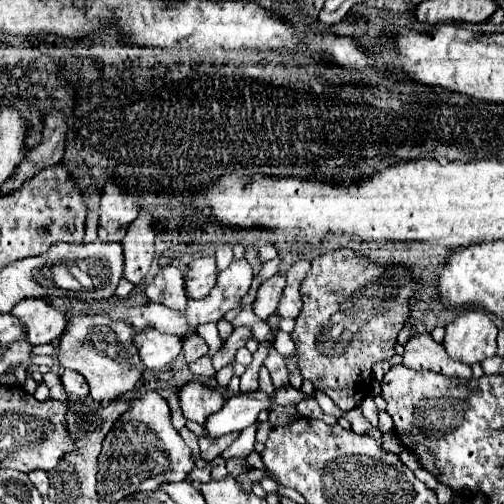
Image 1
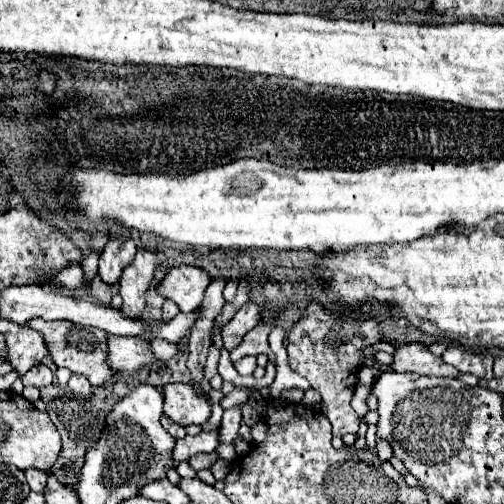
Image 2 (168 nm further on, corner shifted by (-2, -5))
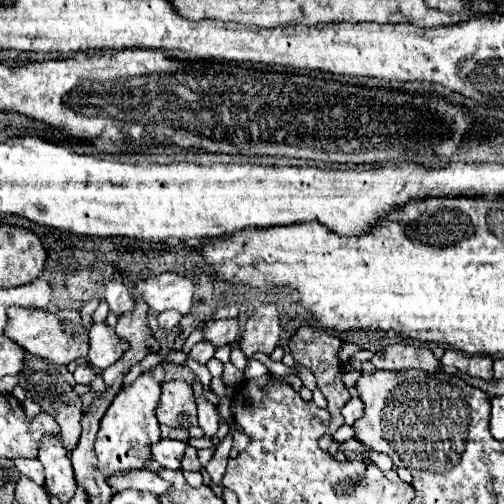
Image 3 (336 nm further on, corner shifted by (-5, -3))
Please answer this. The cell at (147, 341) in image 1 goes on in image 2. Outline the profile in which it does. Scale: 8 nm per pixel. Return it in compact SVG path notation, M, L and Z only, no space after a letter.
M107 334L107 342L107 362L109 366L113 366L113 370L119 370L123 376L133 376L137 370L157 362L157 358L151 354L151 344L141 338Z

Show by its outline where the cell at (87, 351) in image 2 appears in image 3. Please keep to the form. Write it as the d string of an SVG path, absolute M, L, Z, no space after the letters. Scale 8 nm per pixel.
M8 308L8 326L4 334L16 340L32 356L52 360L54 364L68 366L74 360L88 360L88 328L84 326L78 310L36 310L36 308Z

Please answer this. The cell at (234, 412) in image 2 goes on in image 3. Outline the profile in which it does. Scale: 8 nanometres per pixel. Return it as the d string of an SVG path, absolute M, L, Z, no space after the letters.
M232 430L224 436L224 440L216 446L216 452L214 456L210 458L208 466L206 466L206 472L210 474L212 482L214 484L220 484L222 476L224 476L224 470L226 470L226 462L228 462L228 452L232 450Z

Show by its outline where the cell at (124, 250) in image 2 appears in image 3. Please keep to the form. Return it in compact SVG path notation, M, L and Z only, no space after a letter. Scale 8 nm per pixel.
M106 280L106 302L110 306L112 312L116 312L118 316L132 308L132 298L130 298L130 290L128 284L124 280Z

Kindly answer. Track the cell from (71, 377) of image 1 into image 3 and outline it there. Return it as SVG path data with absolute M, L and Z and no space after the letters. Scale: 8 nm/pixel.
M78 366L76 372L74 372L74 380L78 384L90 384L94 380L94 376L96 374L94 374L94 370L90 366Z

